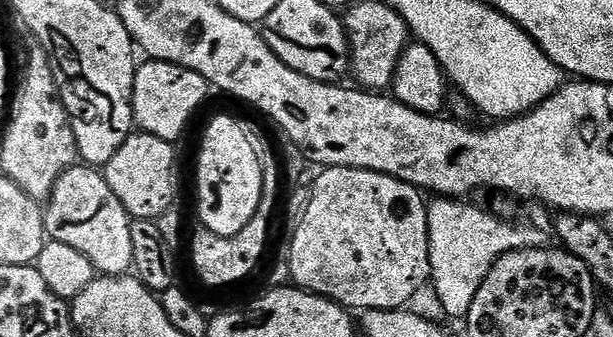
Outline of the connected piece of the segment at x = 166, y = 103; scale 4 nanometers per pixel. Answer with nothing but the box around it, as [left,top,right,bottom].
[131,60,209,144]

